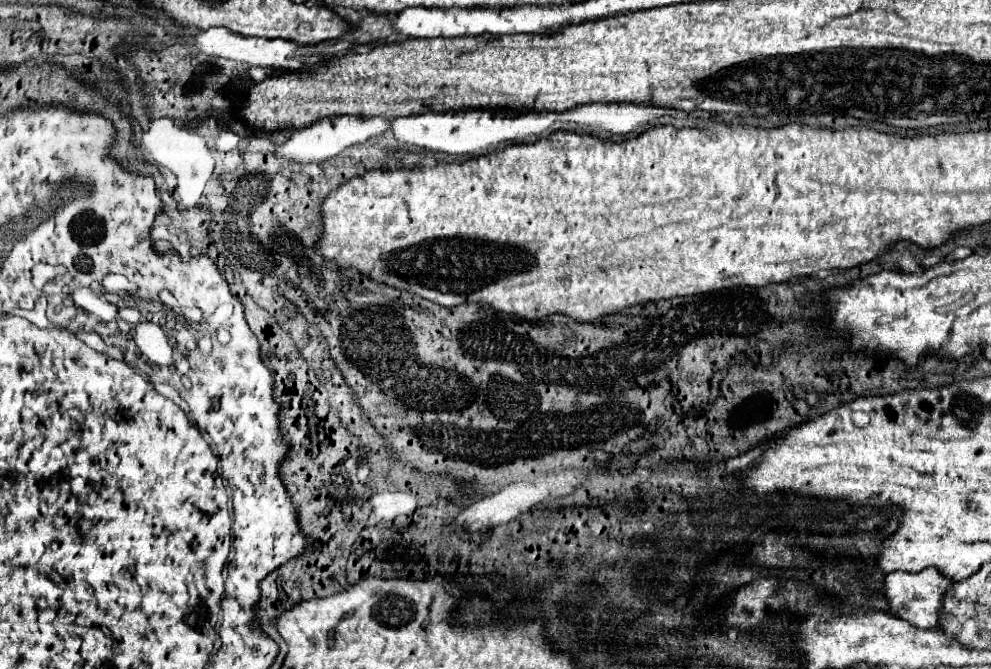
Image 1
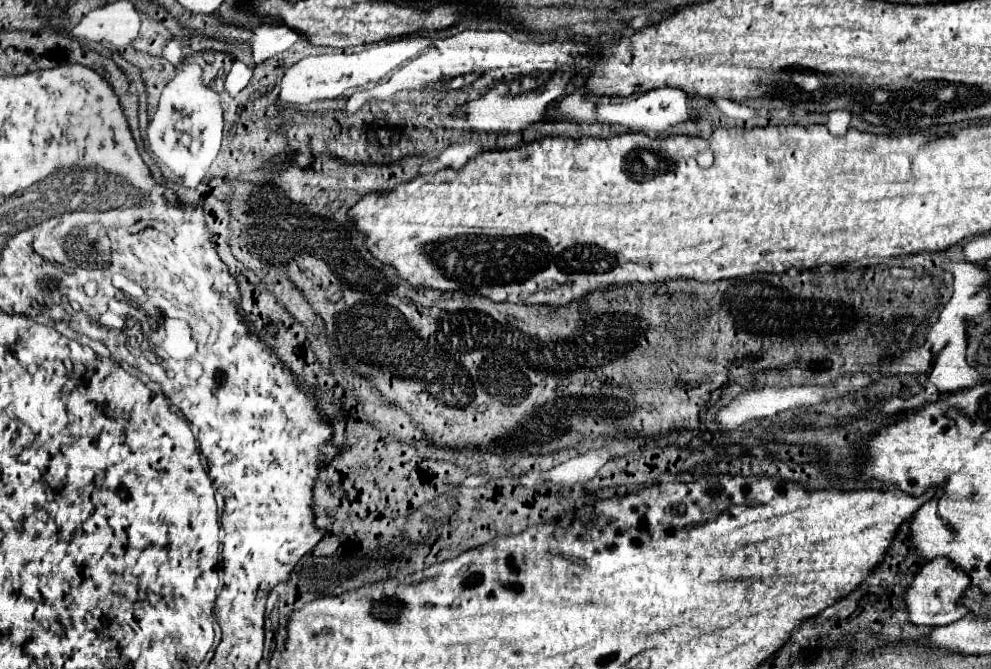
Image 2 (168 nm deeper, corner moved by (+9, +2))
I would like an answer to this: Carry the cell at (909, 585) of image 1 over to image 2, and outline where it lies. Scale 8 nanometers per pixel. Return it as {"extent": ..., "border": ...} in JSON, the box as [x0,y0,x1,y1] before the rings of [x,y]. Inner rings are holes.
{"extent":[905,559,971,629],"border":[[[935,559],[935,561],[927,561],[915,575],[911,585],[905,591],[905,607],[907,607],[907,617],[913,625],[925,627],[925,629],[933,629],[939,625],[947,625],[953,623],[957,619],[961,619],[963,615],[967,615],[969,611],[965,607],[959,607],[959,597],[963,595],[963,591],[969,587],[971,579],[965,571],[961,571],[959,567],[955,567],[949,559]]]}

